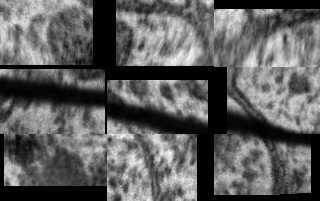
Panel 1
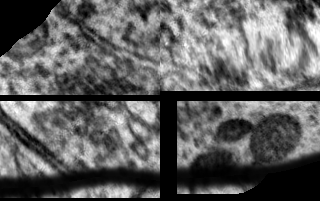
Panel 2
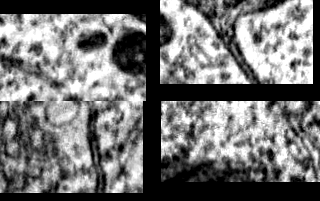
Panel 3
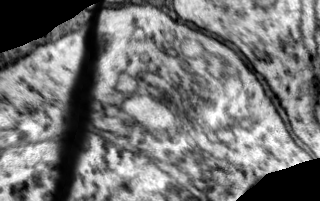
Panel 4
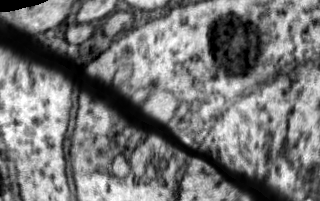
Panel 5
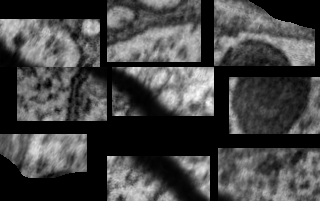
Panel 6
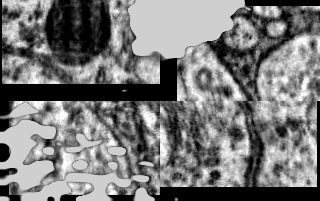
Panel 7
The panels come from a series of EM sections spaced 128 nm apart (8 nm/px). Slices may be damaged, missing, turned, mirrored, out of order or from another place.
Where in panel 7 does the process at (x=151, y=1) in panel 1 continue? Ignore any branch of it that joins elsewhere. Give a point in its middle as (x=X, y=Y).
(x=240, y=32)

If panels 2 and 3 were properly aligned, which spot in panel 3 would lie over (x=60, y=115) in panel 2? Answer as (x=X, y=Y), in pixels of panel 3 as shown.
(x=60, y=157)

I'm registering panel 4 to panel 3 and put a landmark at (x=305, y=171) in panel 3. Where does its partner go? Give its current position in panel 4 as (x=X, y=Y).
(x=173, y=184)

